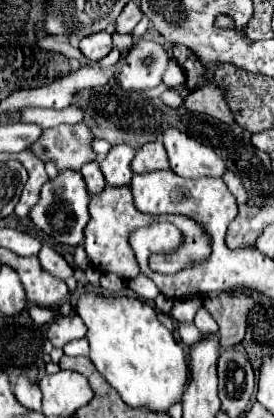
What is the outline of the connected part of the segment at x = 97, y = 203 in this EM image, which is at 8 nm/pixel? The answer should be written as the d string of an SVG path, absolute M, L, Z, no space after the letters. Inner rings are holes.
M105 185L105 189L99 193L99 195L91 195L91 201L89 201L89 223L85 227L85 251L91 259L91 263L95 265L95 269L99 271L111 271L123 279L133 279L137 277L139 273L139 265L133 257L133 251L129 249L129 243L127 243L127 237L133 229L137 227L143 227L143 225L149 225L153 221L157 221L155 217L151 215L145 215L141 213L135 205L133 205L133 195L131 195L131 189L127 185L123 187L111 187L111 185Z

